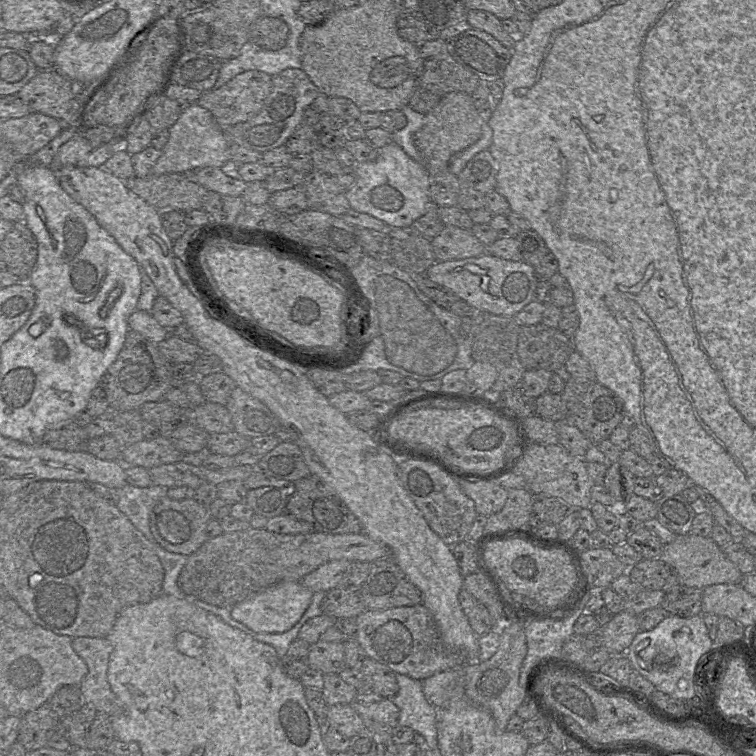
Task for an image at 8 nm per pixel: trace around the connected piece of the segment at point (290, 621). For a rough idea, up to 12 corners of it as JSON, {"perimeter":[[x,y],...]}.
{"perimeter":[[279,582],[234,605],[231,616],[257,633],[299,622],[313,594]]}

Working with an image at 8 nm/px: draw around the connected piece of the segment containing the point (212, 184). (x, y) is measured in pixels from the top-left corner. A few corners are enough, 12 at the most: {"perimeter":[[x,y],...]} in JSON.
{"perimeter":[[218,167],[191,170],[186,175],[208,192],[241,197],[247,185]]}

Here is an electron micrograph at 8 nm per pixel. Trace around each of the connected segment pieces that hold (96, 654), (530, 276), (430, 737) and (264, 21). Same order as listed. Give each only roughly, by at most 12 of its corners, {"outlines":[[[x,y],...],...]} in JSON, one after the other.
{"outlines":[[[76,637],[88,666],[79,684],[85,705],[109,717],[124,704],[107,679],[113,651],[107,637]],[[436,261],[425,273],[476,313],[515,317],[535,300],[523,261]],[[395,676],[398,725],[412,742],[437,749],[437,709],[422,681]],[[261,16],[248,30],[248,42],[280,50],[289,27],[276,17]]]}

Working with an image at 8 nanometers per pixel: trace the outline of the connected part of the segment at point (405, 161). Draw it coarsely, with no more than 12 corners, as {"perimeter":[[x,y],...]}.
{"perimeter":[[391,142],[356,163],[351,209],[411,227],[431,176]]}

